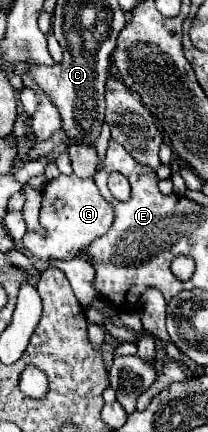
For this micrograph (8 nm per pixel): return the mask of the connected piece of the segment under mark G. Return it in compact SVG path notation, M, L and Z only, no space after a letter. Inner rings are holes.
M75 174L71 176L59 176L43 188L43 200L41 200L41 210L39 210L39 224L45 230L45 234L39 232L27 232L23 236L23 246L27 252L31 252L37 260L49 260L49 258L73 258L77 252L85 246L89 246L95 238L103 236L115 220L113 206L101 196L99 188L91 178L77 178ZM55 200L63 200L63 208L55 208Z

